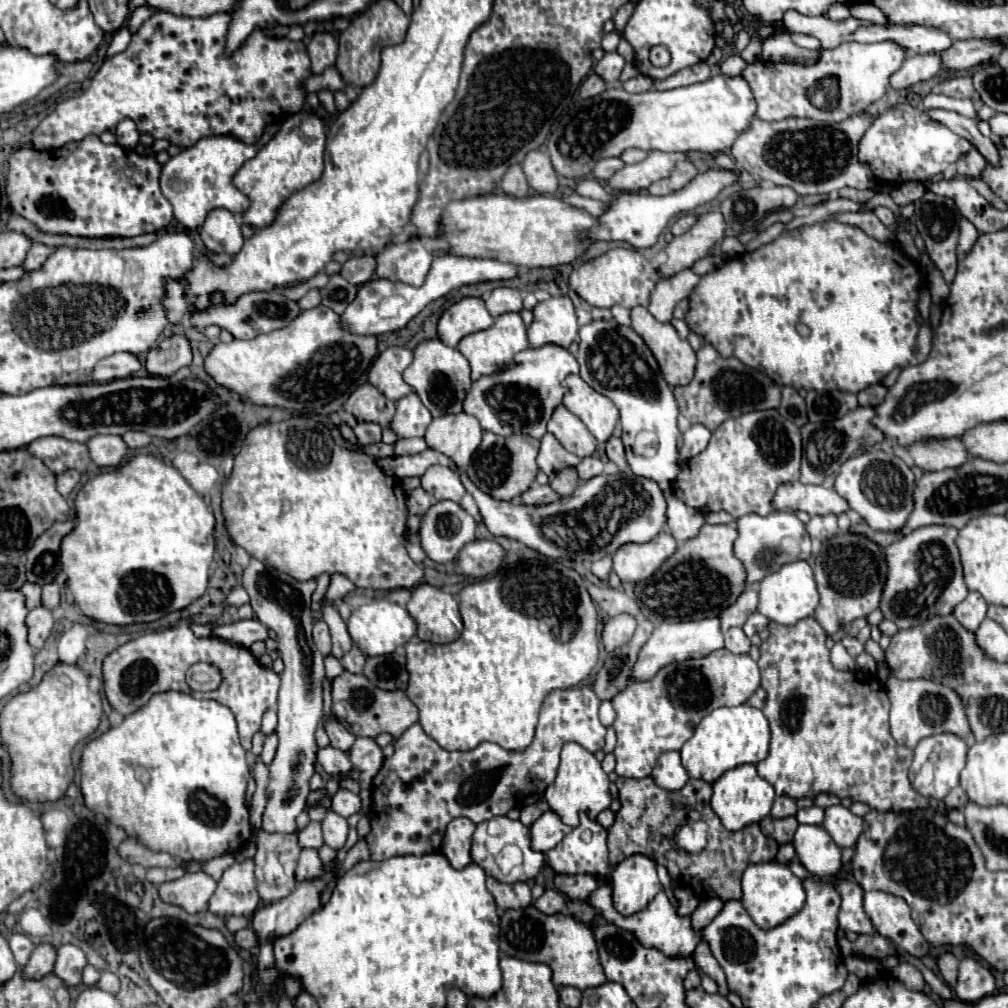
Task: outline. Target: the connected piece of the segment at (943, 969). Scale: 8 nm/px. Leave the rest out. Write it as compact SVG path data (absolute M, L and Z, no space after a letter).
M942 954L938 958L938 968L946 984L952 988L956 984L956 972L958 972L958 960L952 954Z

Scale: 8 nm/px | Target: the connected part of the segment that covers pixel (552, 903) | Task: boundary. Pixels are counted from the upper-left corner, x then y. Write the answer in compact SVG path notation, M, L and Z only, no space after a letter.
M546 890L538 900L534 900L534 906L544 914L560 914L566 910L566 896L558 890Z

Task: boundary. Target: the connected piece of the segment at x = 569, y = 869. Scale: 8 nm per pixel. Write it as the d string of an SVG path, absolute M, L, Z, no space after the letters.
M580 812L580 824L568 836L564 836L564 840L556 848L552 848L546 854L548 864L558 874L590 874L590 876L596 876L598 880L606 882L614 872L614 868L608 864L606 838L608 838L606 830L596 820L590 820L586 816L586 812Z

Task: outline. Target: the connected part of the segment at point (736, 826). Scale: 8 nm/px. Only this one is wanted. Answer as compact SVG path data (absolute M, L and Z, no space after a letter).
M742 764L736 766L728 772L724 772L714 784L714 794L712 794L712 810L720 818L722 826L726 830L742 830L748 824L760 822L766 814L770 814L772 802L774 802L774 788L758 776L754 764Z

